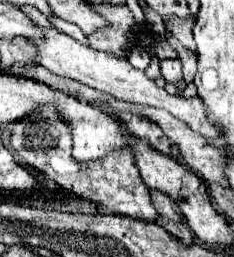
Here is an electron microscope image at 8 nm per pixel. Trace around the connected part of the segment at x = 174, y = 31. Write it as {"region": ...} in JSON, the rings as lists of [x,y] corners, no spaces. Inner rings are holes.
{"region":[[[175,17],[175,19],[165,21],[165,31],[171,33],[175,39],[179,39],[179,43],[183,43],[183,47],[187,47],[191,51],[197,51],[195,41],[193,41],[193,33],[191,33],[193,25],[195,25],[193,17],[187,17],[187,19]]]}

